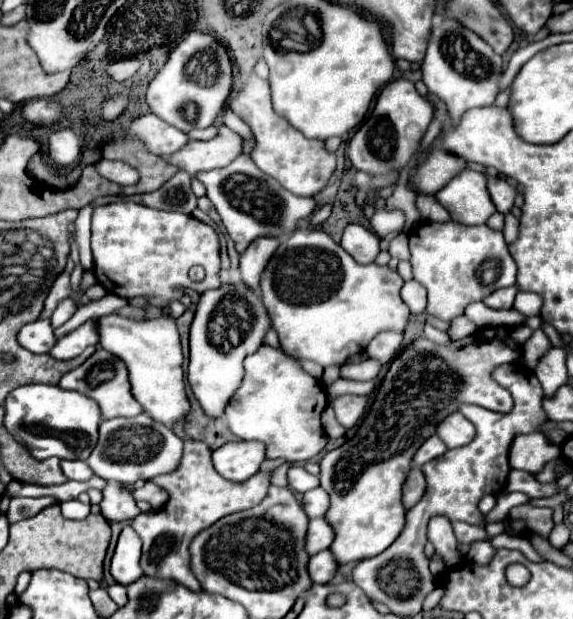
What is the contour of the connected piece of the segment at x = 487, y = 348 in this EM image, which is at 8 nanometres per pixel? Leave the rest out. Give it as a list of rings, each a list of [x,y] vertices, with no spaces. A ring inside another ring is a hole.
[[[480,327],[470,337],[462,341],[448,341],[444,345],[418,337],[390,361],[390,367],[380,381],[356,435],[334,451],[328,451],[320,461],[320,485],[328,491],[332,501],[326,519],[336,531],[330,551],[336,555],[340,565],[348,561],[362,561],[364,557],[358,555],[380,555],[398,539],[406,523],[406,509],[402,505],[402,485],[406,481],[406,473],[412,469],[412,457],[418,451],[418,445],[436,433],[438,421],[446,419],[448,413],[458,411],[462,403],[480,405],[498,413],[508,413],[512,409],[512,395],[492,379],[492,371],[498,365],[518,361],[520,355],[522,347],[510,337],[508,327]]]

